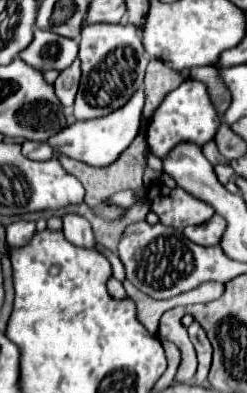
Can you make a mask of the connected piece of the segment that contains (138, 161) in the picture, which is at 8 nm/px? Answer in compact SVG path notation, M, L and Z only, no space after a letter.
M137 137L129 149L123 151L121 159L117 159L117 163L113 163L113 167L103 167L103 169L93 169L93 167L85 167L73 159L65 159L65 157L59 157L61 165L65 167L67 173L75 175L81 185L85 187L87 195L85 195L85 203L89 207L97 207L101 203L105 203L111 195L119 193L119 191L125 191L125 189L139 189L143 185L143 171L145 171L145 165L147 165L147 151L149 151L149 145L145 143L145 137Z

